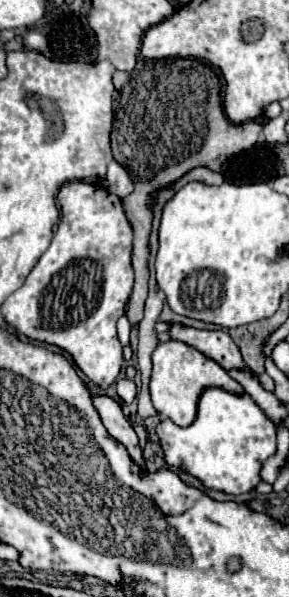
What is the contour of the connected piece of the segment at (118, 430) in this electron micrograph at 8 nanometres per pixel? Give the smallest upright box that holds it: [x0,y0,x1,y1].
[94,395,144,471]

